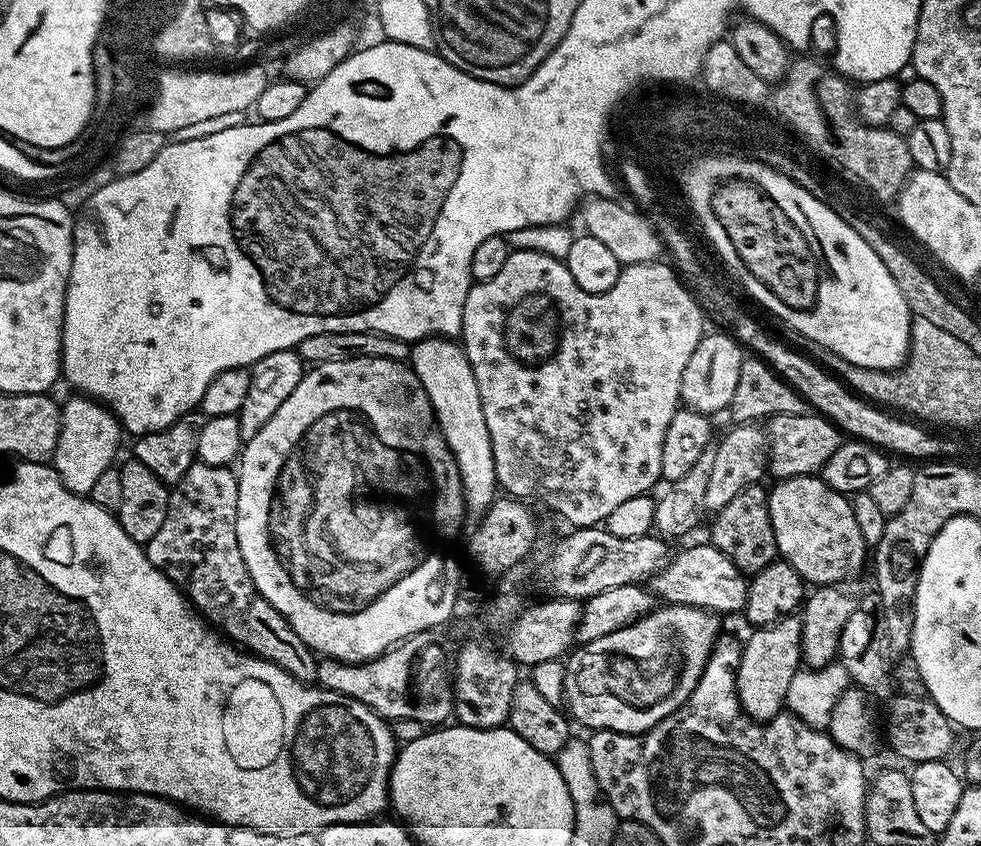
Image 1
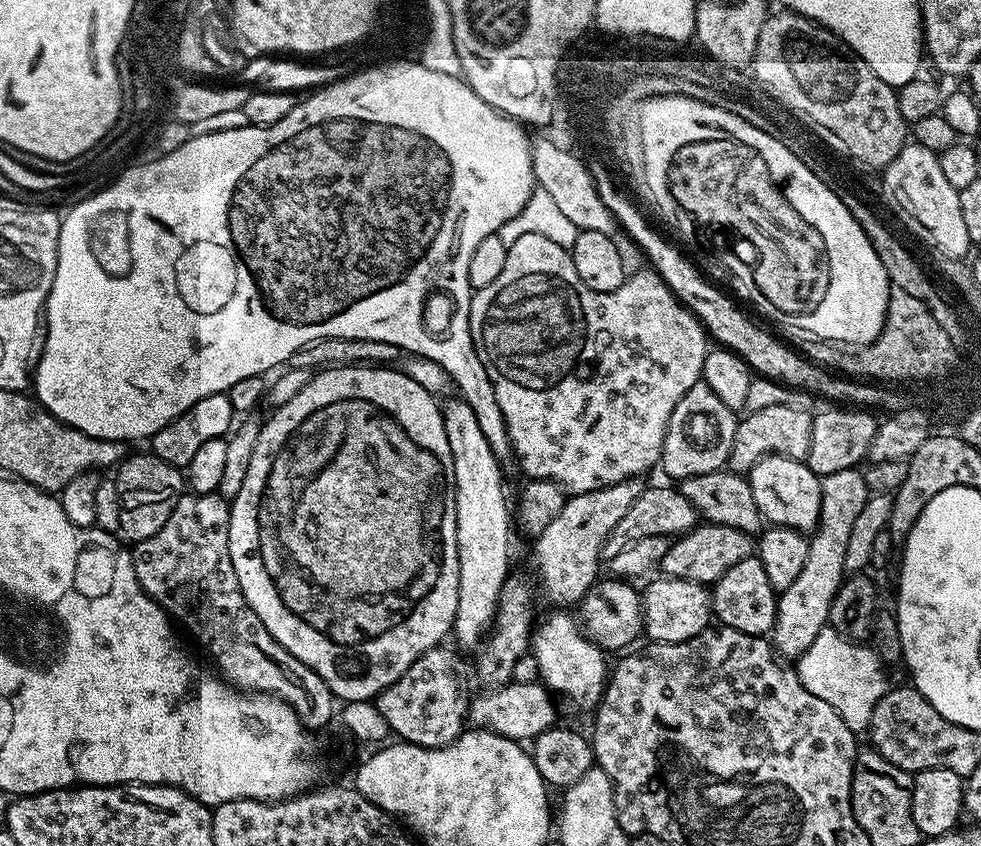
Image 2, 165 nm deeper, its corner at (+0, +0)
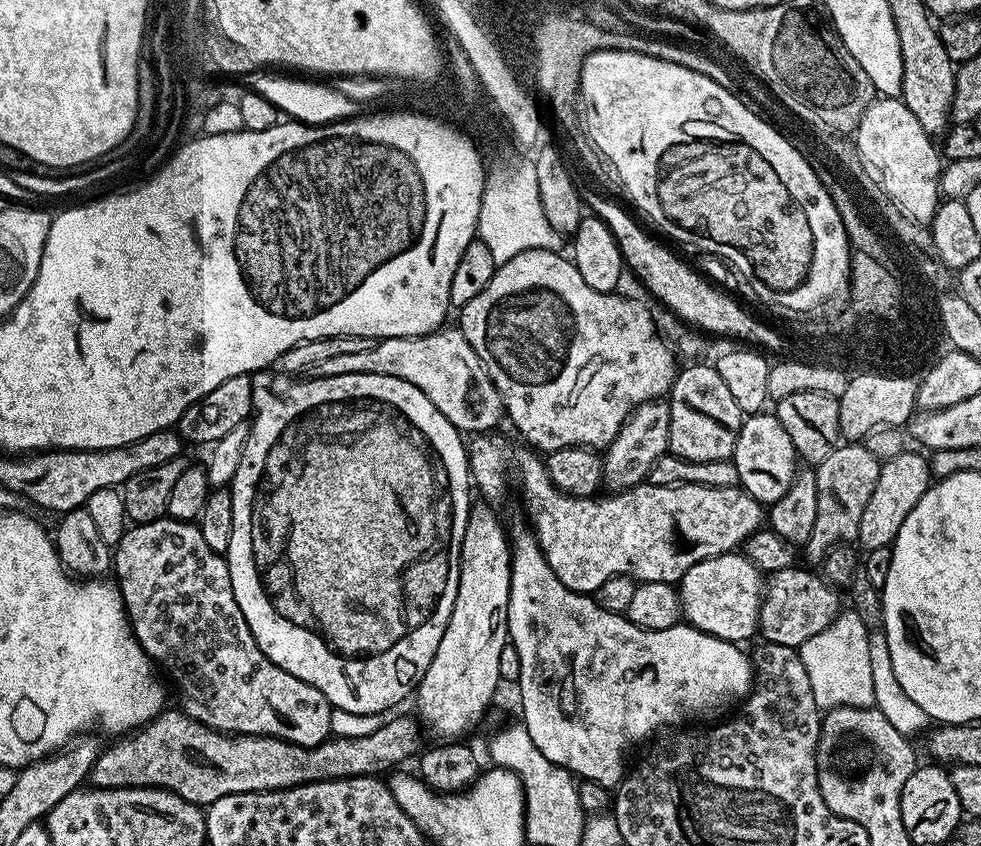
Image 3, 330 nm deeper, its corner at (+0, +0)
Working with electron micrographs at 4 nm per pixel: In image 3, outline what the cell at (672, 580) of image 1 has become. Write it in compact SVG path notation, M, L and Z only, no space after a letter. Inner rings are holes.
M793 566L786 570L778 570L767 577L762 588L760 602L760 622L758 632L769 644L790 646L799 649L814 634L820 634L840 615L842 605L835 587L824 579L823 575L816 576L807 567Z

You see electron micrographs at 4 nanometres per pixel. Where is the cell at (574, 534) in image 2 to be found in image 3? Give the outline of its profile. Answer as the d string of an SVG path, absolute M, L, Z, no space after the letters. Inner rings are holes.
M663 399L648 400L638 406L628 415L626 422L620 428L620 433L614 442L608 445L603 453L604 483L603 487L609 493L623 492L626 488L633 488L635 484L647 481L650 466L660 456L668 452L670 438L670 410Z

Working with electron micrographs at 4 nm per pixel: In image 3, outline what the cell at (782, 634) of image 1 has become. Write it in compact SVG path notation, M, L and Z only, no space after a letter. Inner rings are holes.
M844 442L826 454L821 464L815 465L816 481L818 482L818 519L814 521L814 534L810 534L808 541L802 545L802 556L809 560L809 565L819 565L831 548L841 542L856 540L858 526L862 523L862 514L866 510L866 502L870 502L870 494L874 494L874 486L878 483L878 474L882 461L874 458L870 450L862 442Z

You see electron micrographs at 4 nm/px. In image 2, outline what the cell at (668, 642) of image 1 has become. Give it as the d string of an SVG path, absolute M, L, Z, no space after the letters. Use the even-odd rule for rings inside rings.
M509 682L502 688L481 691L481 696L473 695L468 705L467 723L473 729L493 732L517 742L529 742L543 737L547 728L557 723L556 708L548 704L550 692L543 683L517 684Z

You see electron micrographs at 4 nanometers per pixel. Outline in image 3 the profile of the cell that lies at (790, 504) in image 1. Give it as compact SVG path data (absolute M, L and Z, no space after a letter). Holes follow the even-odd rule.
M761 410L741 423L731 461L738 470L739 487L751 494L759 504L771 506L782 498L782 494L786 494L786 490L790 490L790 482L794 482L798 471L798 457L794 442L790 442L790 434L786 434L780 419L766 413Z

